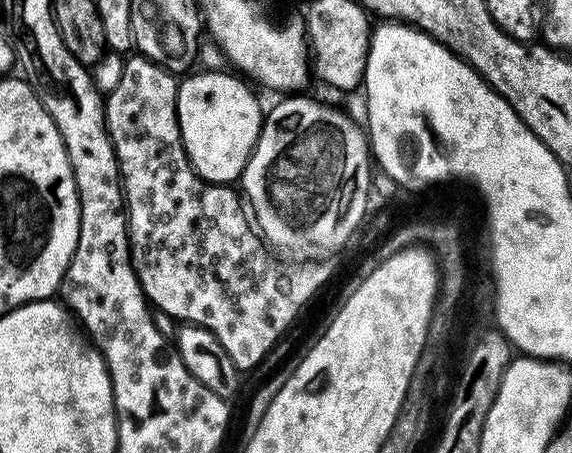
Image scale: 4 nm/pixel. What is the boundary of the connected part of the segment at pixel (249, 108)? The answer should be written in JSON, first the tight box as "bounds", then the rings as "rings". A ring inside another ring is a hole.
{"bounds":[176,68,266,184],"rings":[[[220,68],[201,71],[201,74],[189,73],[189,78],[176,88],[176,119],[184,151],[203,182],[236,184],[258,144],[266,110],[260,107],[253,87],[243,77],[223,74]]]}

